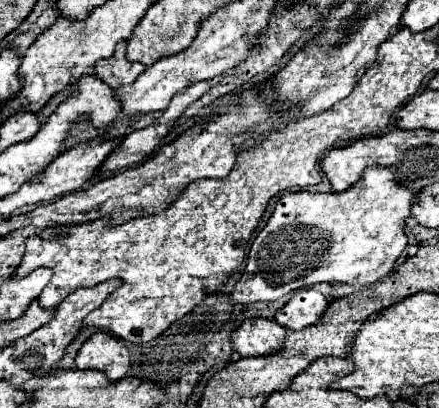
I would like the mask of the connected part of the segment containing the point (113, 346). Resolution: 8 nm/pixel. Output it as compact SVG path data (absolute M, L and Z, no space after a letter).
M98 331L78 351L76 369L102 371L110 375L112 381L120 381L130 369L130 353L118 337Z

